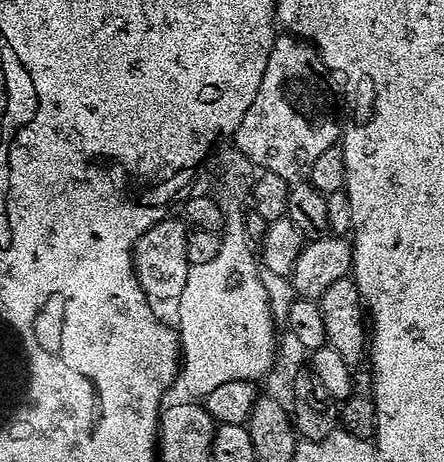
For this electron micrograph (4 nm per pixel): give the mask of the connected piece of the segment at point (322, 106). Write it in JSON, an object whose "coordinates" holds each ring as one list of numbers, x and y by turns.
{"coordinates":[[287,32,281,33,272,42,270,56,266,60,266,72,258,84,258,96,246,112,242,124,234,135,234,145,261,171,269,170,289,180,301,177,326,152,326,148,337,145,342,134,342,126,332,115,330,107,324,103,324,86,320,83,322,63,320,55,311,42,297,38]]}

